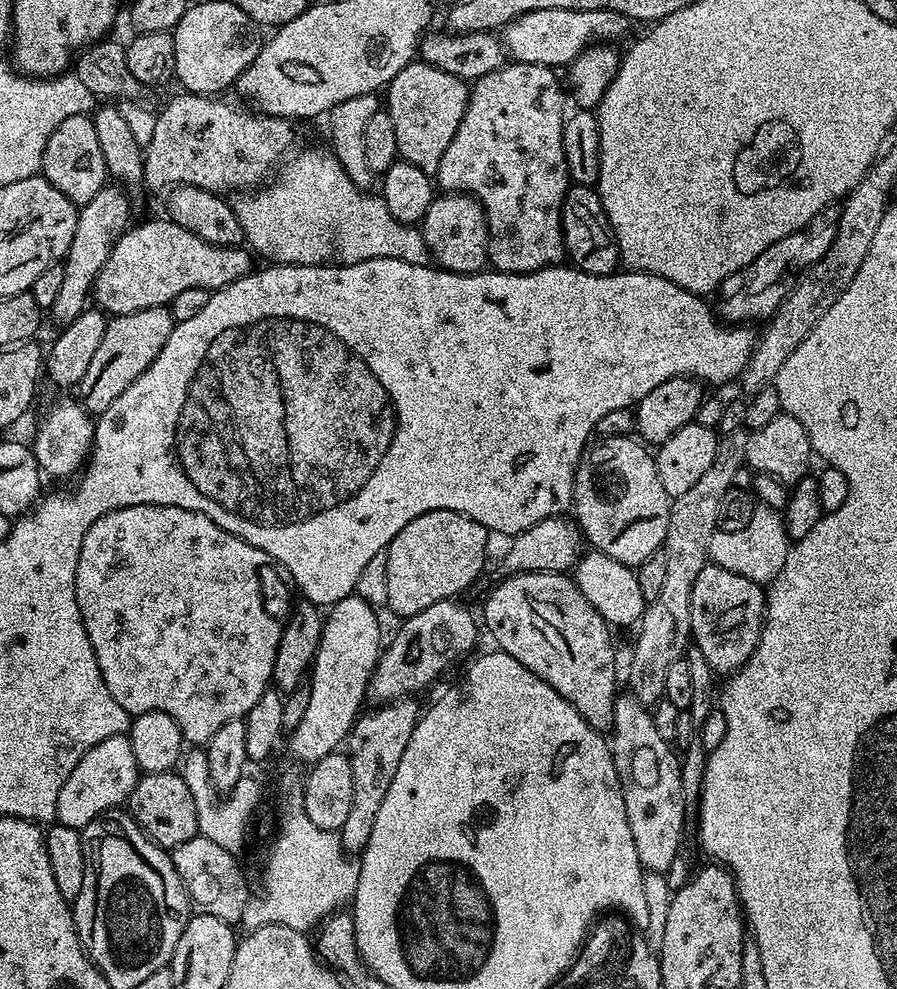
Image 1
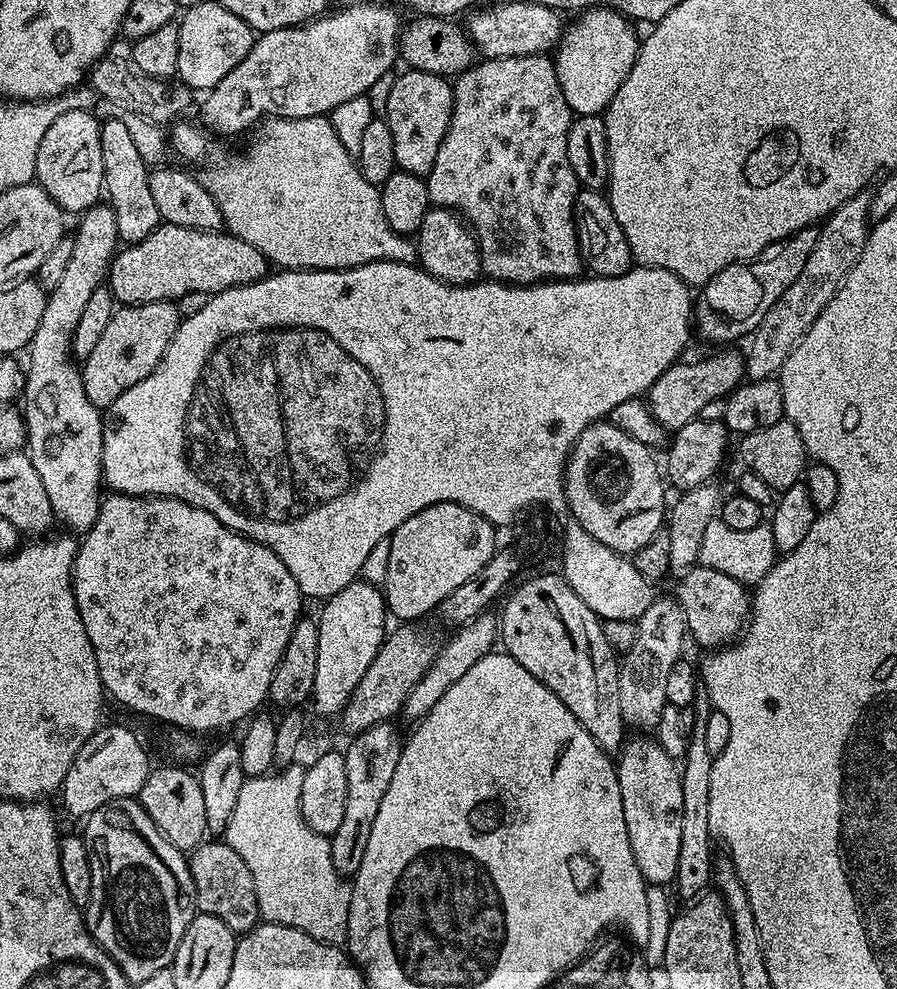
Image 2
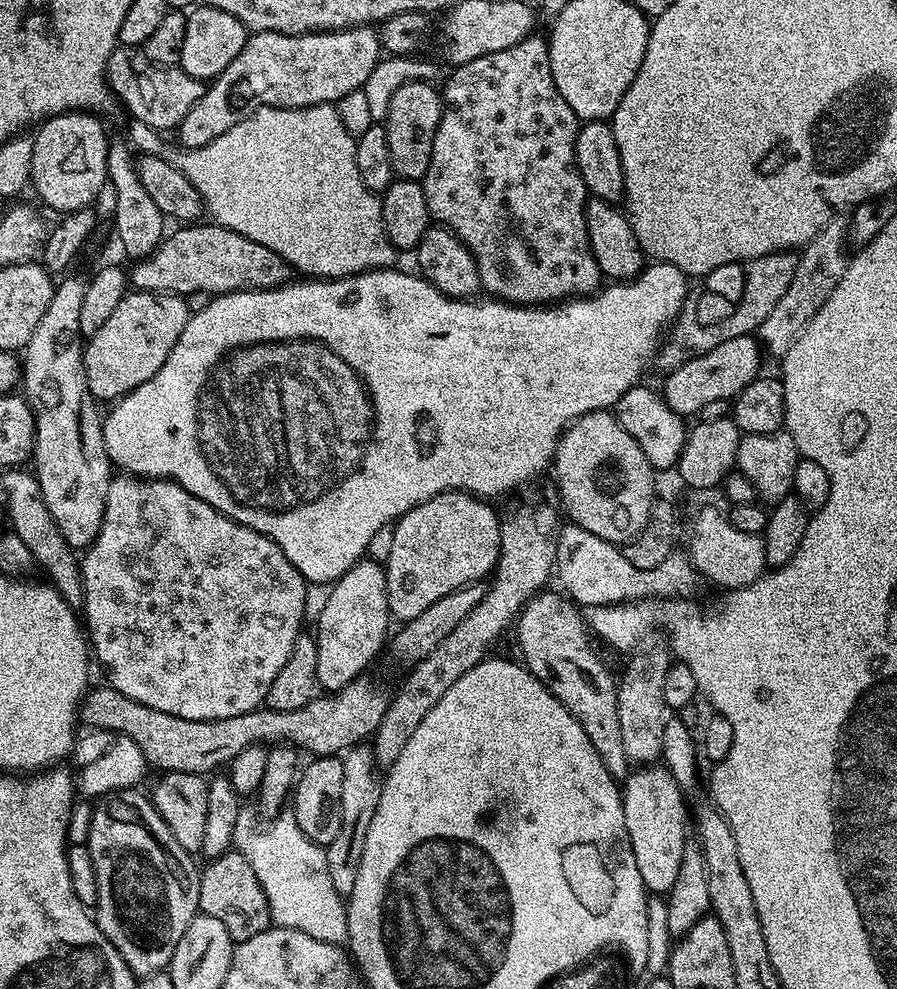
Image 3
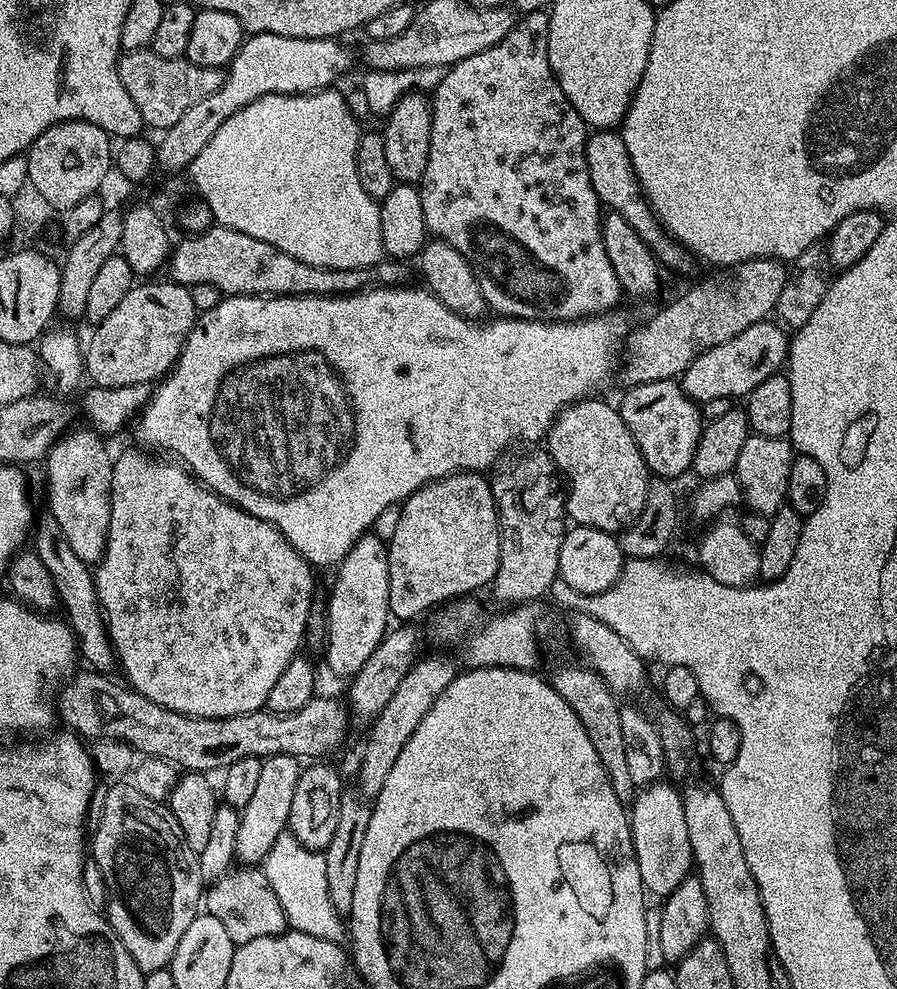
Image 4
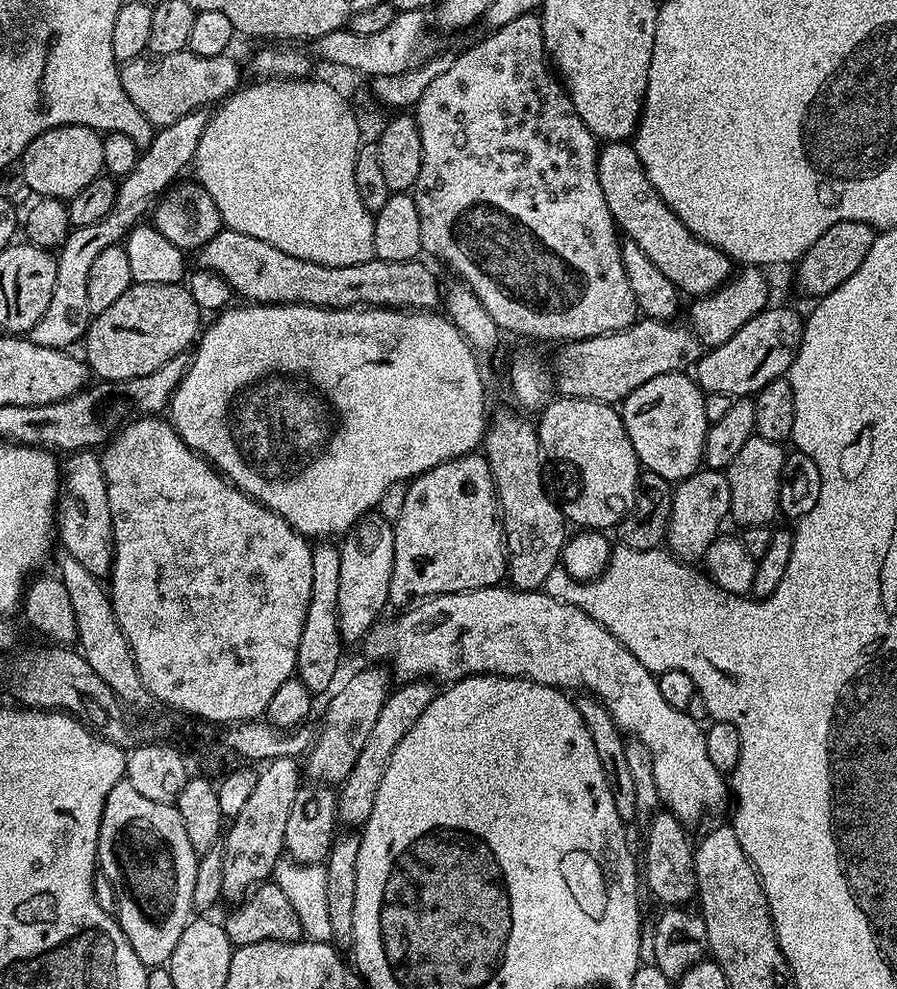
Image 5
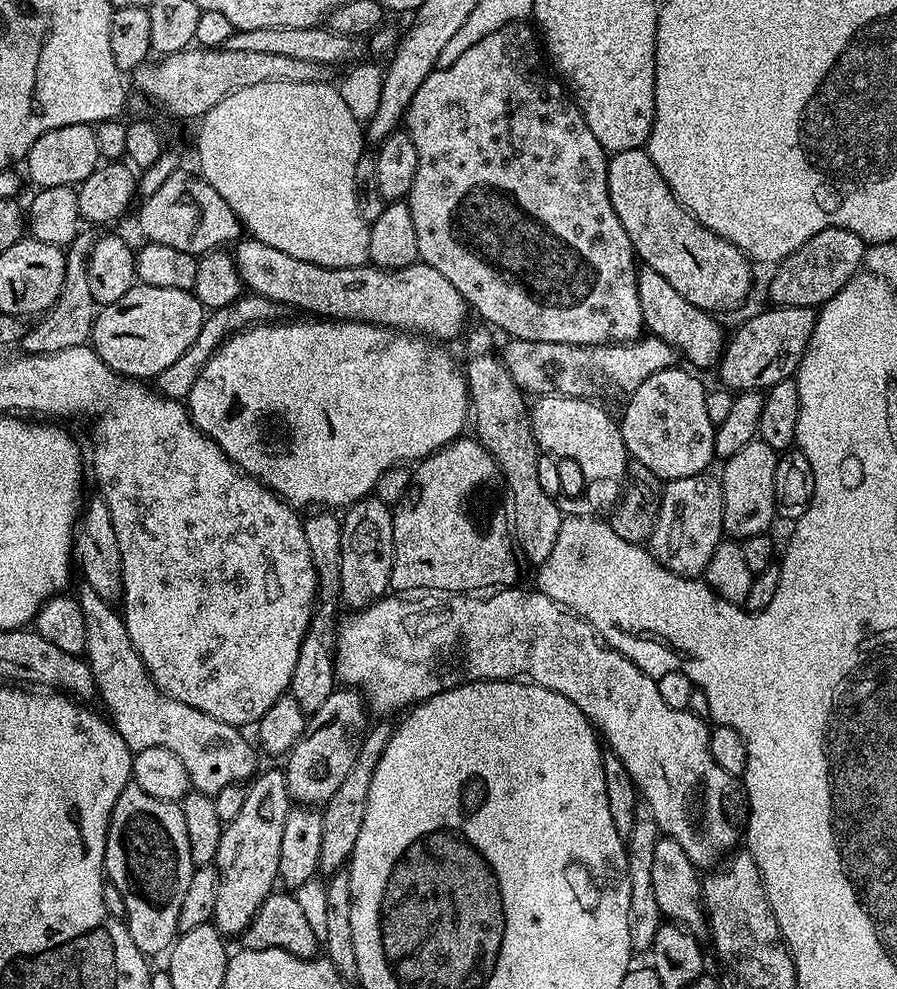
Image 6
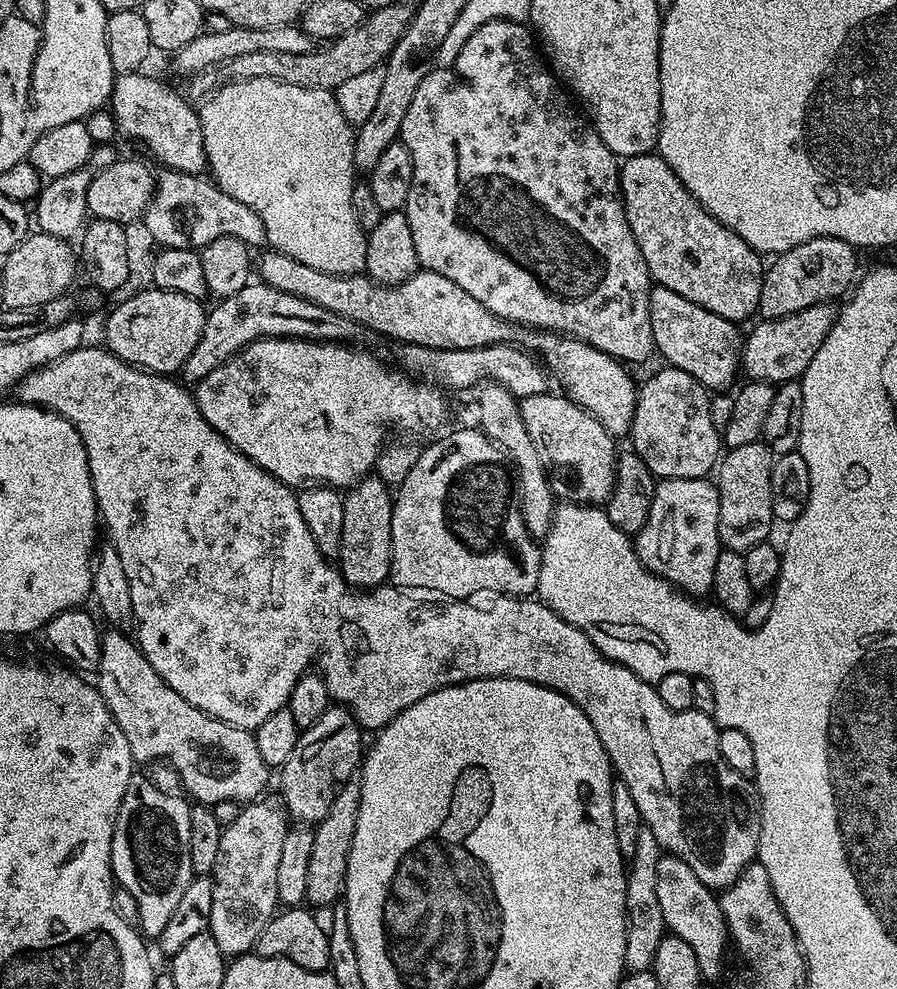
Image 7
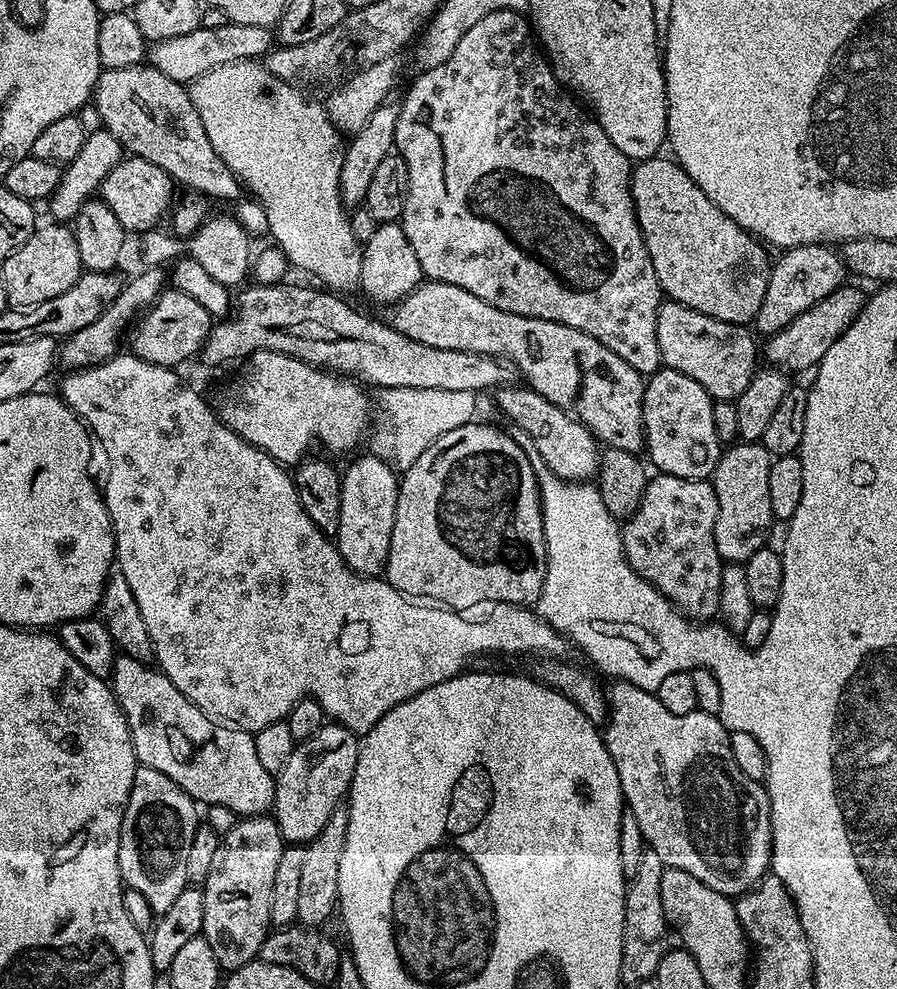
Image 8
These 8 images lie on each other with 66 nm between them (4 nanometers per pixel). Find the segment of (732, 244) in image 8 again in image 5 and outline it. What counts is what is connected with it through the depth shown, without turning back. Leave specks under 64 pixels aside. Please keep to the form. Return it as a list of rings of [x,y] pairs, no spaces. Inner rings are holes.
[[[609,140],[597,151],[598,182],[602,182],[602,194],[610,214],[616,220],[616,227],[627,239],[642,249],[642,254],[670,278],[670,282],[681,293],[699,298],[728,283],[734,272],[734,261],[722,250],[699,240],[666,206],[666,202],[654,190],[635,147],[622,140]]]

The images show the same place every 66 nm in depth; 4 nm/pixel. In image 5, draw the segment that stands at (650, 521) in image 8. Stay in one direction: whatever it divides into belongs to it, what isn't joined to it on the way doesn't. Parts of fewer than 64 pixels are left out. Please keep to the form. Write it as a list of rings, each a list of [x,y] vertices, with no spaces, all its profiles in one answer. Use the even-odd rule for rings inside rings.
[[[701,470],[679,481],[672,490],[672,505],[666,537],[667,551],[677,560],[703,561],[708,547],[721,535],[720,523],[730,516],[730,482],[720,470]]]

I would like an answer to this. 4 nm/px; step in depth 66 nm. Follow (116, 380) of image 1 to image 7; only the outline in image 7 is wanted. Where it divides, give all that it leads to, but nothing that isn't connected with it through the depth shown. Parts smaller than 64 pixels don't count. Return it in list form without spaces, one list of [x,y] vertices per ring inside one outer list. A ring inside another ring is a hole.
[[[148,286],[145,292],[126,297],[109,314],[104,324],[103,343],[107,351],[133,364],[135,368],[142,368],[146,372],[176,374],[202,338],[205,315],[205,305],[194,297]]]

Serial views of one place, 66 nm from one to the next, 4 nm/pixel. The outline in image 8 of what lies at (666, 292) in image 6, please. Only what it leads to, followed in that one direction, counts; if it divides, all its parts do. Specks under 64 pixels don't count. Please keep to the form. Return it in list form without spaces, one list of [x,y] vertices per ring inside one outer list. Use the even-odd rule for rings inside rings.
[[[665,299],[658,310],[658,350],[663,367],[678,370],[678,374],[686,374],[686,378],[694,378],[713,401],[735,402],[756,375],[757,337],[748,331],[743,324],[710,318],[710,314],[702,314],[677,300]]]

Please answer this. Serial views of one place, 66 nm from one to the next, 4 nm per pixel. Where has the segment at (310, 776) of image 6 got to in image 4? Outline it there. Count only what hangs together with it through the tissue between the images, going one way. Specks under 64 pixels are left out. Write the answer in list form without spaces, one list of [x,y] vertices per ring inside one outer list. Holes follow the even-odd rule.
[[[404,622],[385,632],[380,645],[366,658],[362,670],[358,670],[356,675],[351,677],[346,695],[346,707],[353,717],[356,716],[363,722],[371,722],[378,714],[382,714],[382,706],[390,702],[390,697],[394,690],[398,690],[398,685],[402,683],[402,678],[412,669],[418,657],[421,655],[420,632],[417,625],[412,622]],[[396,628],[396,629],[395,629]]]

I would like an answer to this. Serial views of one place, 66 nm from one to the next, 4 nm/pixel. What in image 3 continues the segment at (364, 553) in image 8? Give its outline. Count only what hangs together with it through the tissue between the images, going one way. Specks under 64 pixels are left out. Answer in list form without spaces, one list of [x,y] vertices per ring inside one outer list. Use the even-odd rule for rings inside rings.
[[[362,558],[346,574],[342,574],[342,578],[338,578],[327,592],[328,597],[316,616],[314,635],[318,646],[316,683],[325,693],[330,693],[365,675],[371,669],[368,667],[372,659],[389,639],[390,613],[384,564],[371,558]]]

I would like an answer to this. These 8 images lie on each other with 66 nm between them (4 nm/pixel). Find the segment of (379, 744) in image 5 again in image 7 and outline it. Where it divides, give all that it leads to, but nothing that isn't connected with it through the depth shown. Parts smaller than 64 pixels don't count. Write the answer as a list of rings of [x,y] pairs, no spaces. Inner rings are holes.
[[[359,783],[341,784],[336,791],[334,802],[330,802],[330,810],[326,810],[326,818],[322,818],[320,823],[315,825],[314,847],[306,877],[306,901],[313,909],[335,905],[343,897],[350,846],[354,846],[354,826],[358,826],[359,805]]]

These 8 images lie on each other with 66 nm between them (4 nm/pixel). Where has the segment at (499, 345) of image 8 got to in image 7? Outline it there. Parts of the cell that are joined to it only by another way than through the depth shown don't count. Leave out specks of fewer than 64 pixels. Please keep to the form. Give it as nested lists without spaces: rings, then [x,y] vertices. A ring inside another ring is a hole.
[[[268,250],[261,260],[258,260],[258,276],[263,283],[274,286],[274,290],[282,290],[288,294],[304,297],[307,301],[314,302],[342,318],[352,320],[361,329],[369,328],[380,336],[389,336],[400,344],[417,344],[418,346],[430,346],[431,348],[445,348],[446,350],[466,350],[467,348],[481,348],[487,344],[519,344],[521,348],[527,348],[535,354],[545,365],[550,366],[551,371],[560,379],[560,384],[565,393],[576,403],[581,404],[591,416],[598,418],[602,426],[613,438],[627,437],[632,431],[634,422],[634,410],[636,409],[637,381],[632,381],[632,376],[627,367],[621,361],[614,359],[597,348],[589,348],[580,340],[574,340],[571,336],[561,336],[558,332],[546,332],[535,328],[526,328],[522,324],[512,324],[508,320],[498,318],[482,306],[482,302],[476,301],[471,294],[466,294],[462,286],[450,282],[450,278],[442,278],[442,274],[417,270],[410,278],[406,278],[401,284],[380,284],[366,274],[354,276],[335,276],[326,274],[322,270],[313,270],[311,266],[302,266],[302,262],[294,262],[286,254],[275,250]]]

